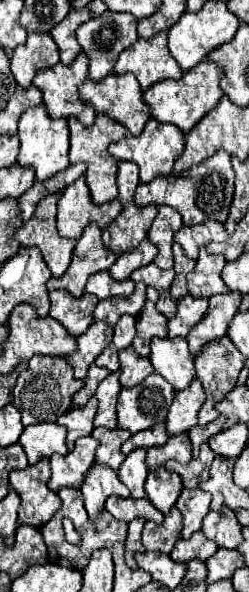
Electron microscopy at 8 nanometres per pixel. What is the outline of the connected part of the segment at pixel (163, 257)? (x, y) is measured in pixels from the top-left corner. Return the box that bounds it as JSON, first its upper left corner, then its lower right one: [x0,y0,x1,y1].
[148,205,182,269]

